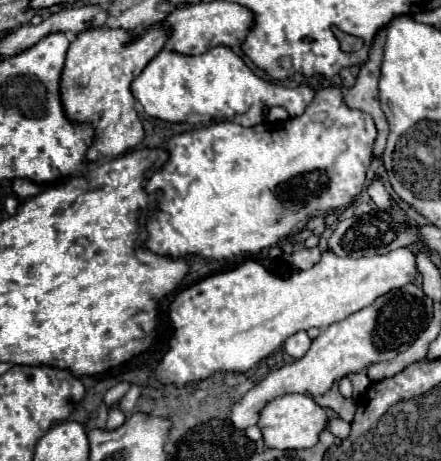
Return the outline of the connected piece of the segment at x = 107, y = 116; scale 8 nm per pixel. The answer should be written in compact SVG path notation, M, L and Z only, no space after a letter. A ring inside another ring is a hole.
M152 25L142 33L126 33L124 29L88 29L80 33L66 53L66 65L60 79L60 97L66 117L74 123L90 123L94 127L94 141L90 145L88 161L118 157L136 147L142 137L142 123L134 108L130 85L142 73L148 61L164 47L168 39L166 25Z

